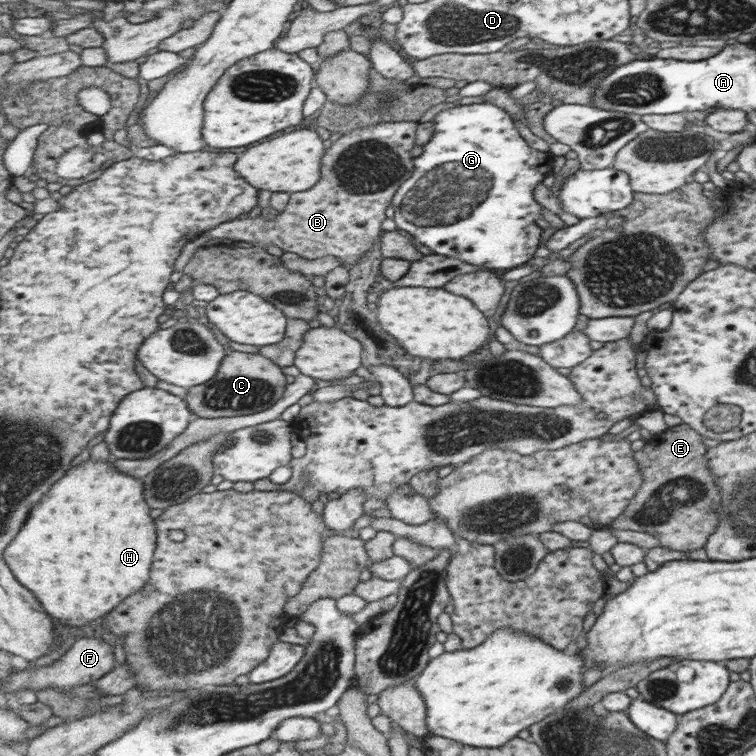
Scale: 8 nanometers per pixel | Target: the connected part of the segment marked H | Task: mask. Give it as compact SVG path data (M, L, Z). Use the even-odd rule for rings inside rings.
M112 458L103 460L102 462L88 459L81 466L76 465L67 471L62 479L59 479L55 486L51 487L51 494L47 494L47 498L43 498L35 510L31 510L31 518L27 520L27 526L23 526L23 530L19 531L15 542L11 542L11 546L7 546L4 558L11 567L13 574L23 583L23 586L29 588L39 602L43 602L43 608L53 617L58 618L62 624L76 627L86 627L90 631L94 631L97 624L100 623L105 612L111 612L113 609L119 608L119 604L133 592L137 592L139 588L143 588L145 584L150 584L151 573L154 568L155 551L158 548L158 526L156 519L151 516L151 505L143 498L146 496L146 486L144 479L133 477L127 473L123 473L113 466Z

